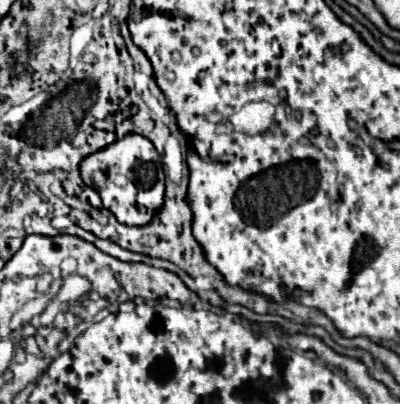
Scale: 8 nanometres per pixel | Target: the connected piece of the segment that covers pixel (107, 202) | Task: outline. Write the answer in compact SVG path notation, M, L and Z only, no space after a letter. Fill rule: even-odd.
M126 135L106 149L86 157L80 163L80 173L86 185L98 189L102 203L124 225L148 225L164 205L164 169L154 145L142 135ZM100 171L100 179L94 175Z

